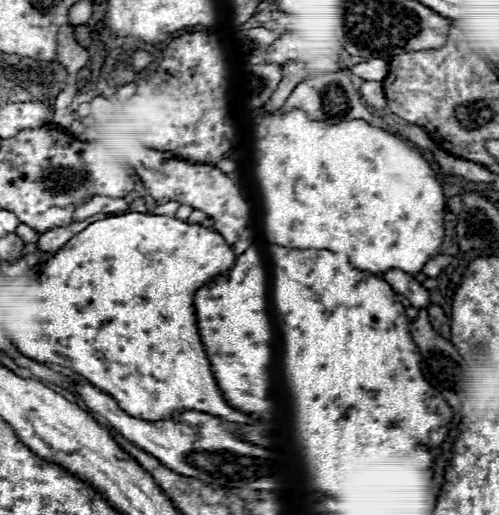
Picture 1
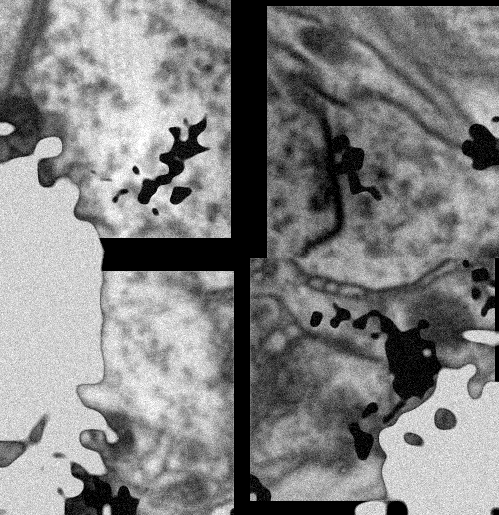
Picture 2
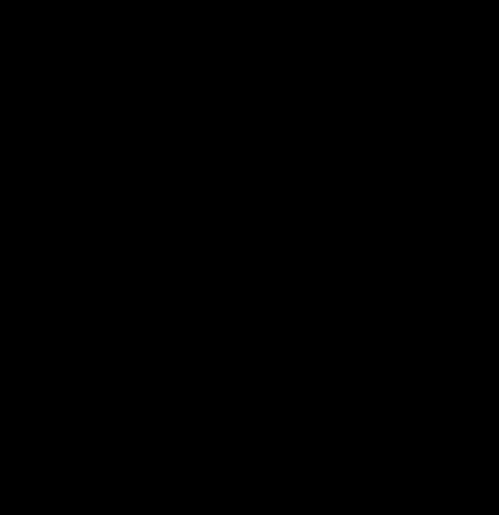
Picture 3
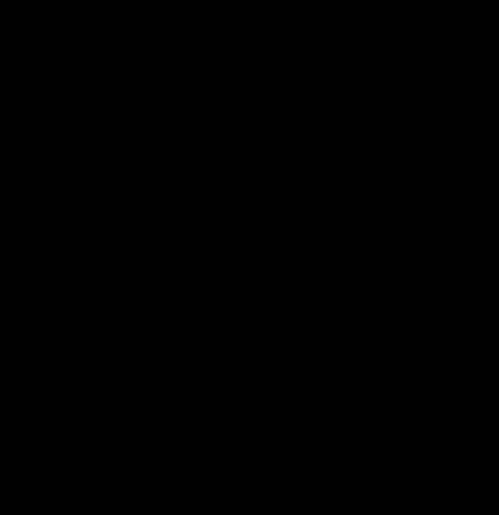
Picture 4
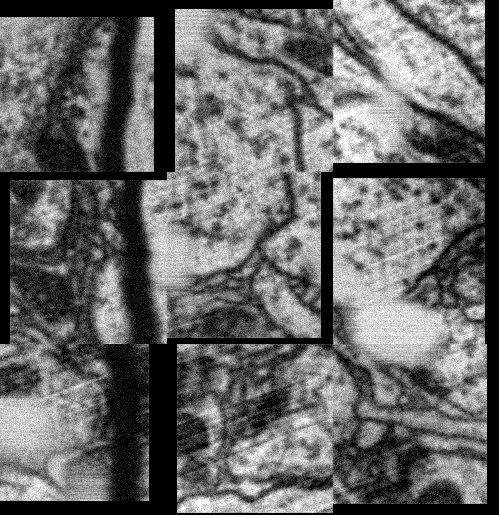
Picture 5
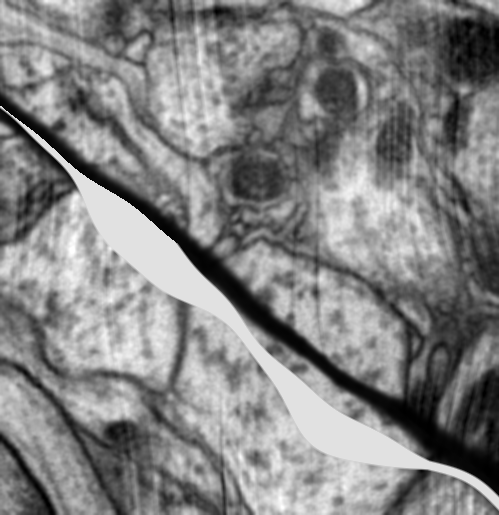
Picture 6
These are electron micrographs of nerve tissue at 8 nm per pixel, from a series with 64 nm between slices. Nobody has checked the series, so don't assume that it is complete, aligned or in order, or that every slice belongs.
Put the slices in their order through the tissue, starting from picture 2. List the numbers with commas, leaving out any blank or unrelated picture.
2, 1, 5, 6

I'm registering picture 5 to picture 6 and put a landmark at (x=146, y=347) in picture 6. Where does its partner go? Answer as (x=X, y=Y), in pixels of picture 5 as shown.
(x=327, y=148)

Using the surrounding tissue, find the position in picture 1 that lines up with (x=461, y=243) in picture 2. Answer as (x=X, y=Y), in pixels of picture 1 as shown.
(x=69, y=283)

